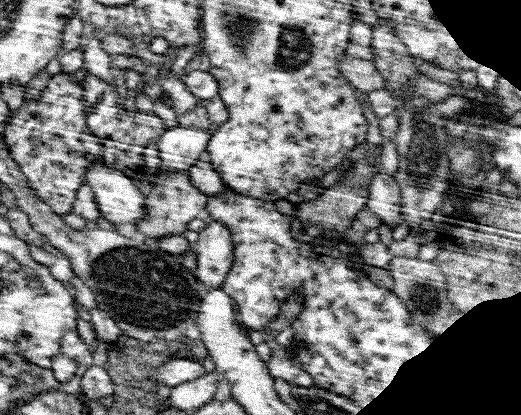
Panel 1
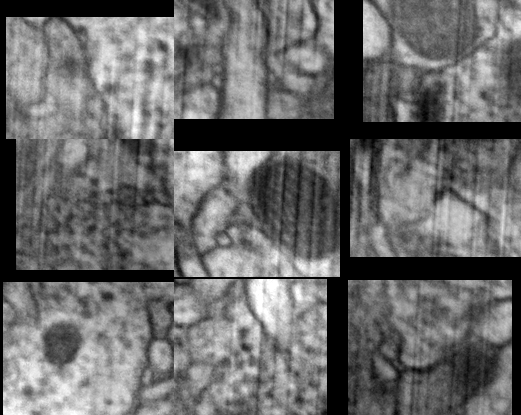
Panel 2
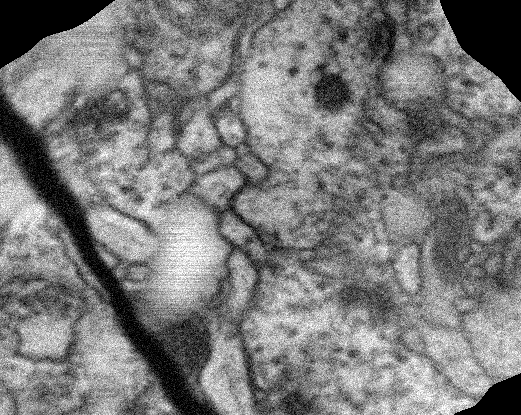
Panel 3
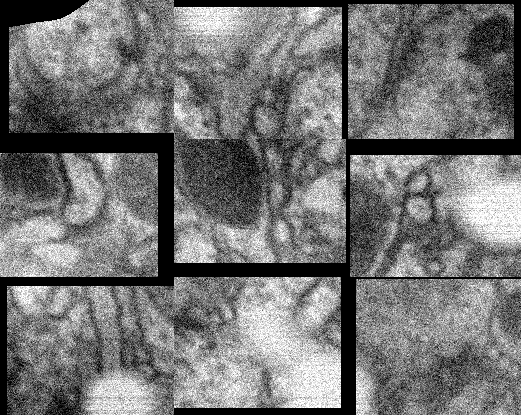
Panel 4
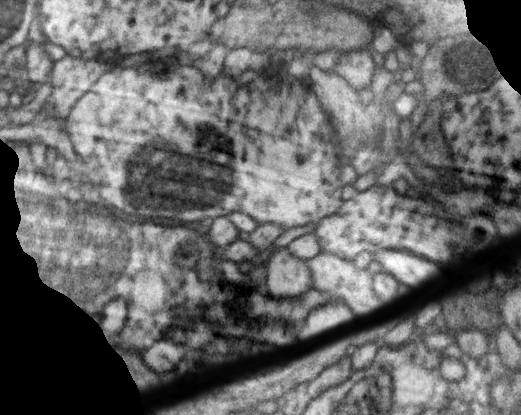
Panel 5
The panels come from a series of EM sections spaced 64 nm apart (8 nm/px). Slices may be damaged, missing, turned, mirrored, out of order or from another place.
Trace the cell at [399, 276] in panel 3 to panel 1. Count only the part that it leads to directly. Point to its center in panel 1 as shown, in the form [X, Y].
[382, 200]

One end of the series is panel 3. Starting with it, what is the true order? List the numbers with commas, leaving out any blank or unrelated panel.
3, 2, 1, 4, 5

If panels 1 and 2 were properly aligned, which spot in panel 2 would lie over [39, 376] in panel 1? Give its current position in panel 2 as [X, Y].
[443, 148]

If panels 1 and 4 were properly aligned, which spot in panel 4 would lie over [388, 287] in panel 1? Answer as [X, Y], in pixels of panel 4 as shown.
[24, 56]

